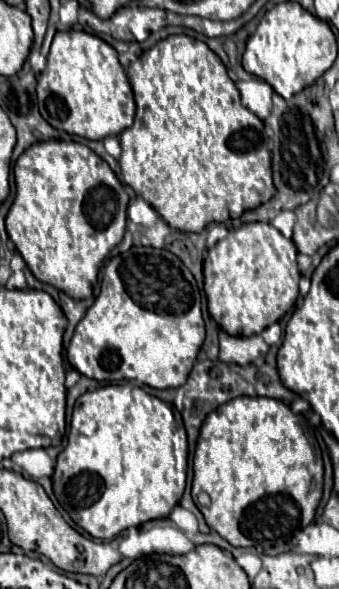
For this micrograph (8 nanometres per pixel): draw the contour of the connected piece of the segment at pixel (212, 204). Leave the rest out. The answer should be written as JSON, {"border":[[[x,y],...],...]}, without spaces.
{"border":[[[185,34],[169,36],[165,40],[159,40],[151,50],[143,52],[127,68],[127,76],[129,76],[133,94],[135,94],[137,114],[135,114],[133,126],[119,134],[119,142],[121,142],[121,150],[123,150],[121,158],[119,158],[119,166],[121,166],[121,172],[123,172],[123,182],[129,184],[143,200],[147,200],[171,228],[177,228],[181,232],[203,232],[207,224],[225,222],[227,218],[239,218],[245,210],[257,208],[259,204],[267,202],[275,194],[275,186],[273,186],[273,180],[271,180],[271,154],[265,150],[265,144],[263,144],[263,122],[253,112],[249,112],[247,108],[241,106],[239,90],[233,84],[233,80],[229,78],[225,64],[219,60],[219,56],[215,52],[209,50],[209,46],[205,42],[193,40]]]}

